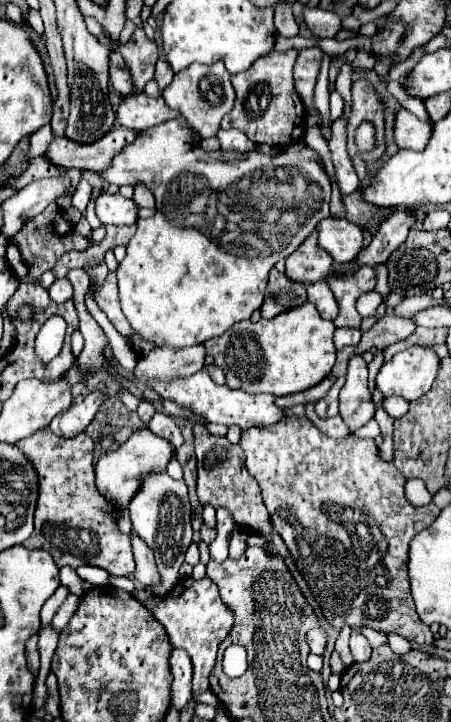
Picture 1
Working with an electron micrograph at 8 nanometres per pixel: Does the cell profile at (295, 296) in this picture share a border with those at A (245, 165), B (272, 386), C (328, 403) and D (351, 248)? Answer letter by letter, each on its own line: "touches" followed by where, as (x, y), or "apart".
A: touches (265, 287)
B: touches (285, 311)
C: apart
D: apart

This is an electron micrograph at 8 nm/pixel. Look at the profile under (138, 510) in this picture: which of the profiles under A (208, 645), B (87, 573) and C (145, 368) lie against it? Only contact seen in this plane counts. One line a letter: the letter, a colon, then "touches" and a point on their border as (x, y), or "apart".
A: touches (162, 596)
B: apart
C: apart

